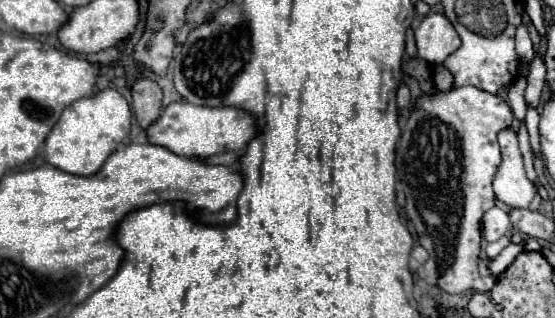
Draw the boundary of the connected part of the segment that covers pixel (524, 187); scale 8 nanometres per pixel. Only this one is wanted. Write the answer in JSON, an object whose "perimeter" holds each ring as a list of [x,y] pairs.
{"perimeter":[[[505,128],[497,136],[501,146],[501,166],[493,180],[495,196],[515,208],[527,208],[535,196],[531,180],[525,176],[523,156],[519,152],[517,134],[513,128]]]}

